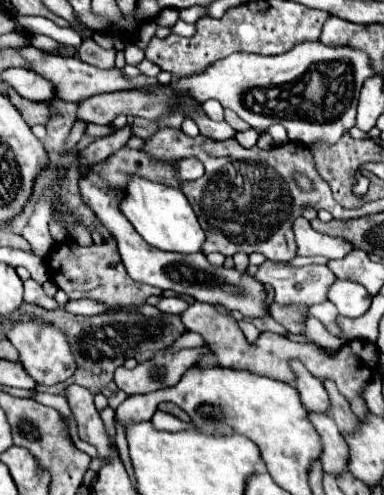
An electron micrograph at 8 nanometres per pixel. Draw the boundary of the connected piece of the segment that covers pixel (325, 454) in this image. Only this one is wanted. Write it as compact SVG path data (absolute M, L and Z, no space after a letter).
M309 413L309 421L313 423L315 431L321 437L321 463L323 463L323 471L337 475L339 471L347 469L347 445L335 425L335 421L331 421L331 417L327 417L327 413Z

